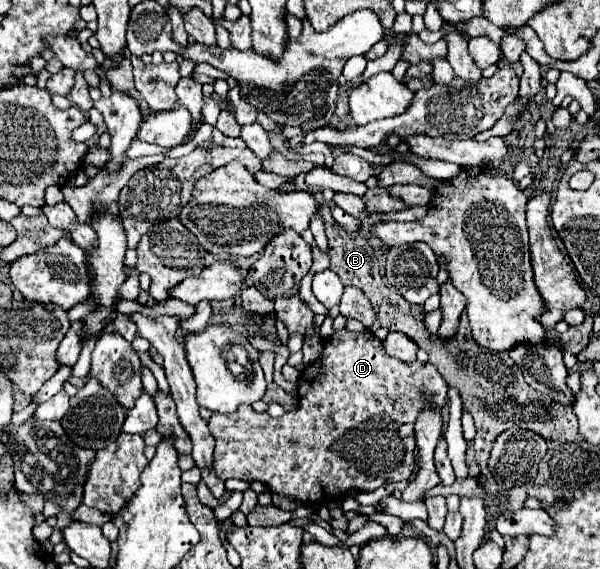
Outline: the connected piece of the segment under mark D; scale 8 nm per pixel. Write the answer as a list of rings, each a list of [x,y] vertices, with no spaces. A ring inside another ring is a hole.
[[[336,331],[330,339],[324,341],[324,349],[320,359],[316,359],[312,365],[308,365],[298,381],[298,409],[284,413],[278,419],[272,419],[268,413],[254,413],[250,405],[240,405],[234,413],[230,415],[222,415],[222,413],[212,413],[208,427],[210,433],[216,439],[216,449],[214,449],[214,471],[216,475],[226,481],[226,479],[244,479],[244,481],[260,481],[264,483],[272,493],[282,493],[282,495],[292,495],[294,499],[298,499],[300,503],[308,505],[308,507],[318,507],[318,505],[328,505],[334,497],[346,497],[350,495],[352,489],[358,491],[374,491],[384,483],[392,483],[392,481],[408,481],[414,473],[414,419],[418,417],[418,411],[426,405],[426,403],[438,403],[438,407],[442,407],[448,401],[448,385],[442,379],[442,375],[436,371],[436,367],[432,363],[420,363],[420,361],[412,361],[412,363],[404,363],[400,359],[394,359],[386,353],[382,353],[382,343],[370,333],[370,331],[362,331],[362,333],[352,333],[352,331]],[[290,439],[296,441],[296,445],[290,445]]]

